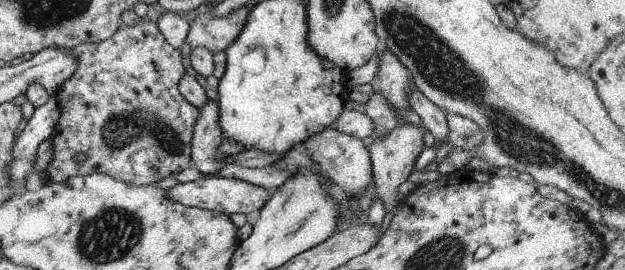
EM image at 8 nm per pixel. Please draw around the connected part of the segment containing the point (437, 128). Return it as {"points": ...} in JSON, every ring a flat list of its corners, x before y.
{"points":[[411,88,407,92,407,104,410,110,415,112,423,124,423,128,431,133,432,139,443,142,447,139,447,124,445,124,445,113,437,109,417,88]]}

